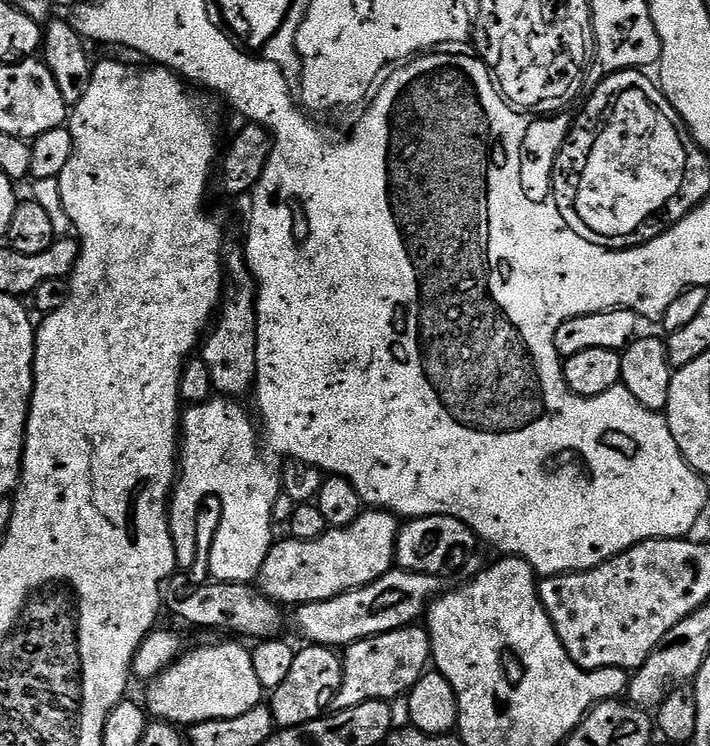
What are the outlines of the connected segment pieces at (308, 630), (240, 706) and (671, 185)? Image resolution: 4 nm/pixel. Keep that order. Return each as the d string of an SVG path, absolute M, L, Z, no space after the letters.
M393 570L387 572L382 578L370 582L361 588L355 588L349 592L338 594L329 600L322 602L310 602L299 605L296 612L296 628L305 636L307 643L312 646L331 648L333 650L343 650L349 644L365 640L378 634L393 632L399 628L406 628L417 623L416 620L425 615L426 609L437 596L445 591L446 585L440 581L439 575L428 576L424 572L405 572L403 570Z
M232 643L236 644L204 644L177 656L171 666L161 670L147 685L147 711L165 724L191 726L222 718L238 718L238 714L257 708L265 699L266 689L258 682L251 651L240 645L243 643Z
M629 70L627 72L615 72L612 76L605 76L604 81L591 93L585 101L583 107L577 111L575 120L572 121L571 130L568 131L567 138L564 140L562 148L555 158L555 164L552 167L552 195L555 205L558 206L558 212L562 216L566 226L574 230L576 234L582 234L587 237L597 238L598 243L603 248L619 250L621 248L636 248L640 243L636 241L636 224L642 226L652 226L652 224L664 224L664 216L670 208L670 204L678 198L672 194L680 190L682 182L689 182L686 178L688 174L688 162L690 162L690 133L684 127L680 116L670 106L670 102L660 91L655 79L647 80L645 73L640 70Z

